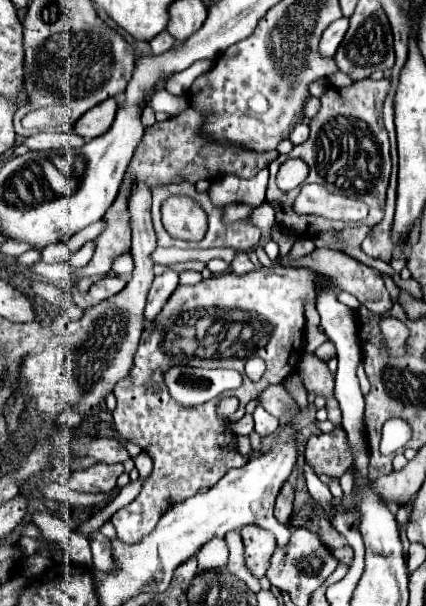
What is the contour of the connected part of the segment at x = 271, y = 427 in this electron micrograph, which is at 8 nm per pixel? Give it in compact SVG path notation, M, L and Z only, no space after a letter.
M262 405L256 407L256 411L254 411L252 417L254 417L254 423L256 423L256 429L254 429L254 431L256 431L258 435L262 435L262 437L276 433L278 427L280 427L280 421L276 421Z

